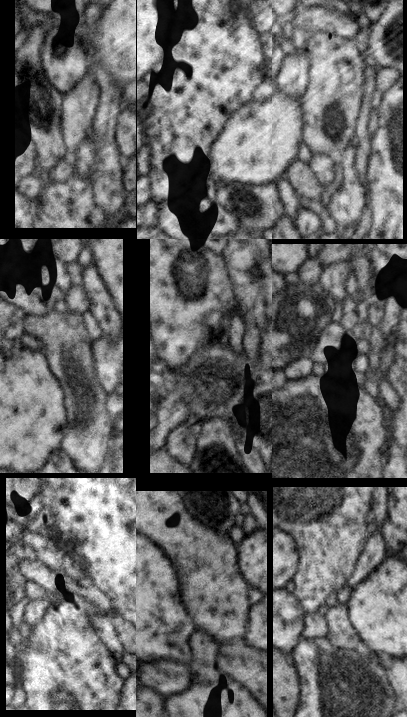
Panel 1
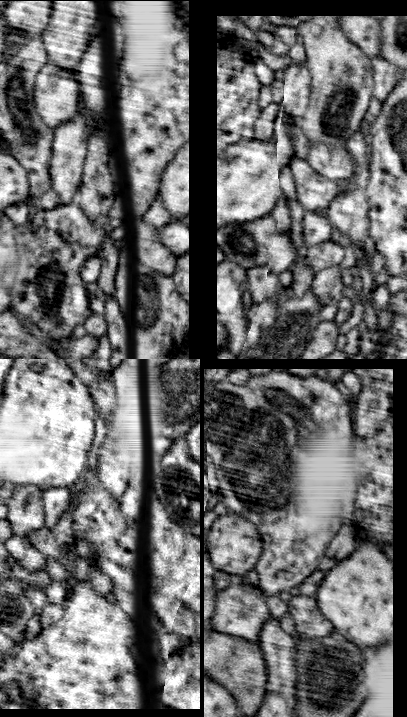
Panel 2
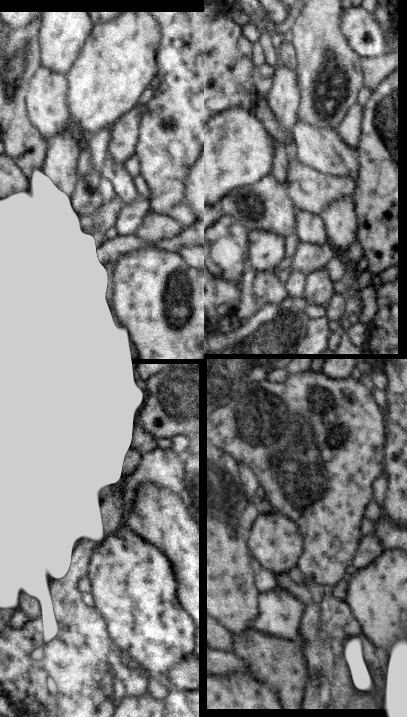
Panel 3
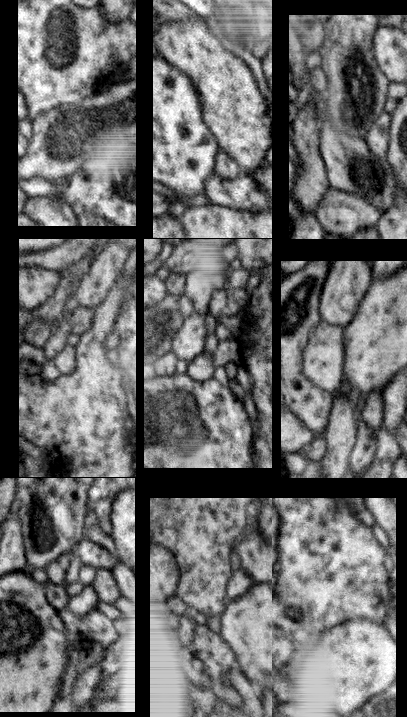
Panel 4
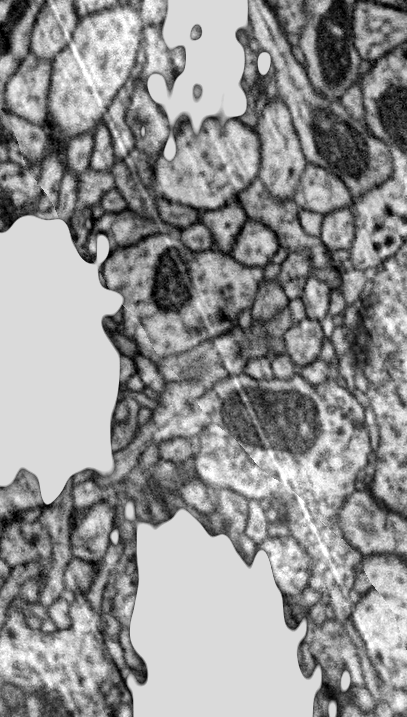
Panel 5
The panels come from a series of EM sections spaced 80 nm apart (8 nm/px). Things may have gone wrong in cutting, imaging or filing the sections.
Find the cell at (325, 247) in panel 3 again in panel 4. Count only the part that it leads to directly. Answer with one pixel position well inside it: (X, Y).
(185, 255)

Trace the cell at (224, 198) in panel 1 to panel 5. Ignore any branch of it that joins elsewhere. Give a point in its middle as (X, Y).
(281, 216)

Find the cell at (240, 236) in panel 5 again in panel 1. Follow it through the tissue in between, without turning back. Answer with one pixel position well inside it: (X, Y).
(284, 252)

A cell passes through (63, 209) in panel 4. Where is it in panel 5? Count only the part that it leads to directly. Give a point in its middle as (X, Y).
(202, 498)

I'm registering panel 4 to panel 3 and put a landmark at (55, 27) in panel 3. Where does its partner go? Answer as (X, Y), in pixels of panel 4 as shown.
(335, 277)

